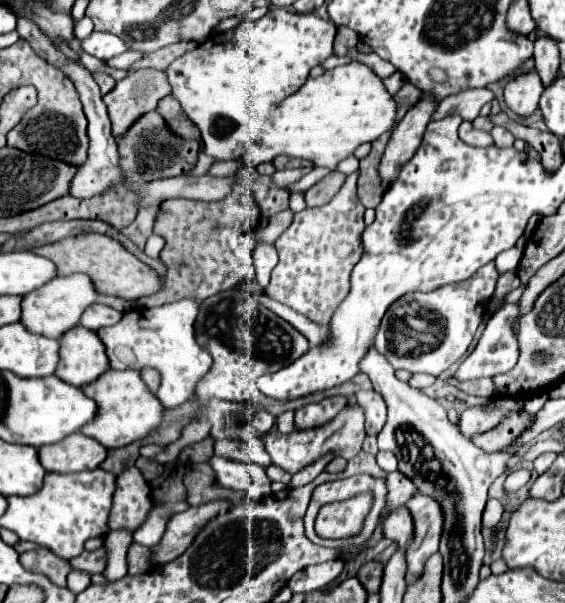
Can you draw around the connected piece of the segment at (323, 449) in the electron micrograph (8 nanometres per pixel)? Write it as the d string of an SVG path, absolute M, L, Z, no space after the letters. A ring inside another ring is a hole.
M359 405L357 407L345 407L331 423L325 423L321 427L307 429L307 431L293 431L293 433L287 433L287 435L283 435L279 431L267 433L263 437L265 439L265 449L267 449L267 453L271 455L271 459L277 467L281 467L281 469L285 469L287 473L293 475L299 469L303 469L305 465L309 465L315 459L319 459L321 455L325 455L327 451L337 451L345 459L355 457L361 451L361 443L365 439L363 423L365 423L365 417L363 417L363 409Z

